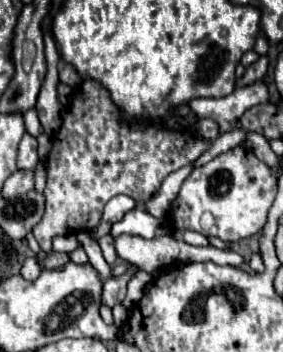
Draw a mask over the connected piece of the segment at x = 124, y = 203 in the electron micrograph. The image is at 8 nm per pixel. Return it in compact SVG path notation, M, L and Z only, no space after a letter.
M117 195L115 199L111 199L111 201L107 203L105 213L103 213L103 219L101 219L99 227L95 229L95 233L91 233L91 235L93 235L95 239L103 237L103 235L105 235L105 233L103 233L103 227L109 227L109 225L121 221L121 219L125 217L125 213L129 213L129 211L135 209L135 207L137 207L137 201L135 201L133 197L129 197L129 195Z

